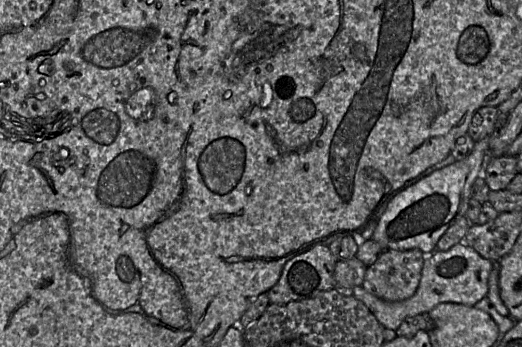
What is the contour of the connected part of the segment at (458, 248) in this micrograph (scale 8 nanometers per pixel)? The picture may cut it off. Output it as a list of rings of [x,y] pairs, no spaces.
[[[458,243],[447,251],[435,250],[426,256],[419,286],[416,292],[402,301],[386,301],[367,292],[361,286],[353,287],[353,296],[363,302],[382,326],[396,330],[407,317],[428,314],[440,303],[459,303],[474,306],[488,292],[488,278],[493,268],[493,261],[483,258],[472,247]]]

